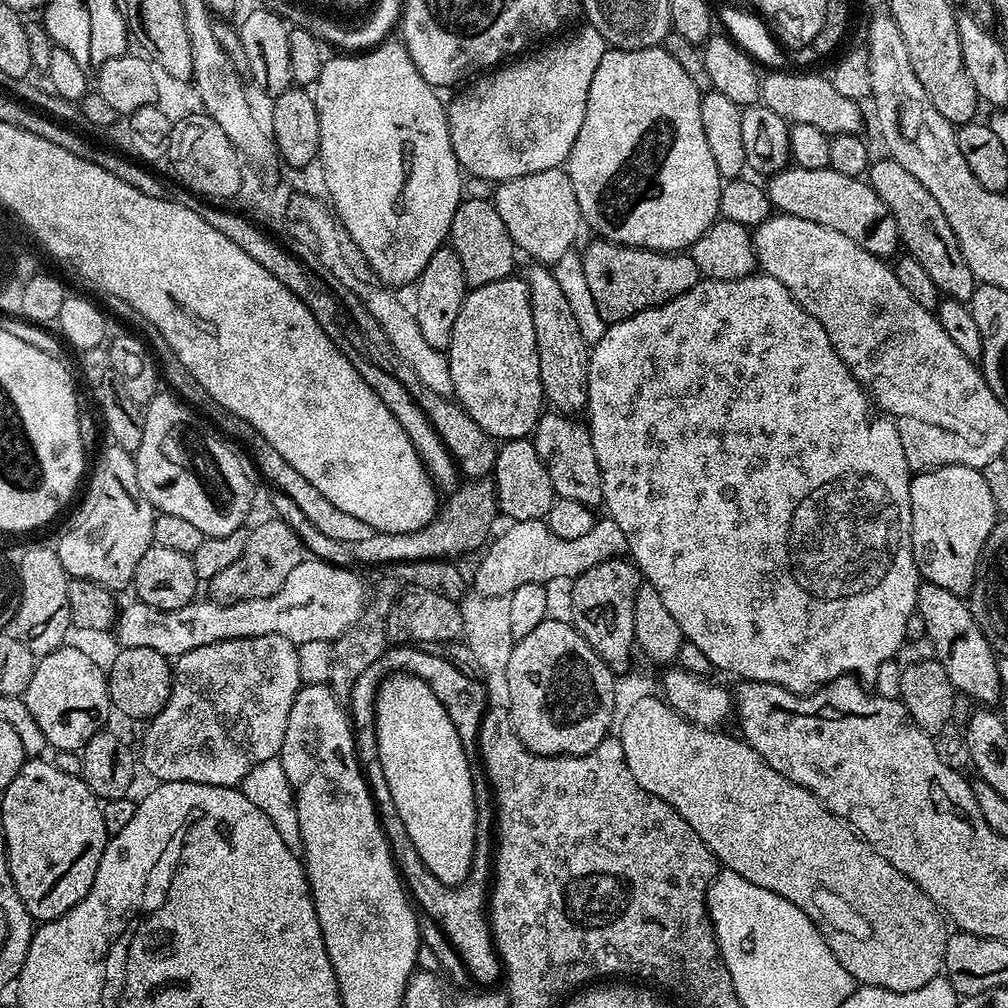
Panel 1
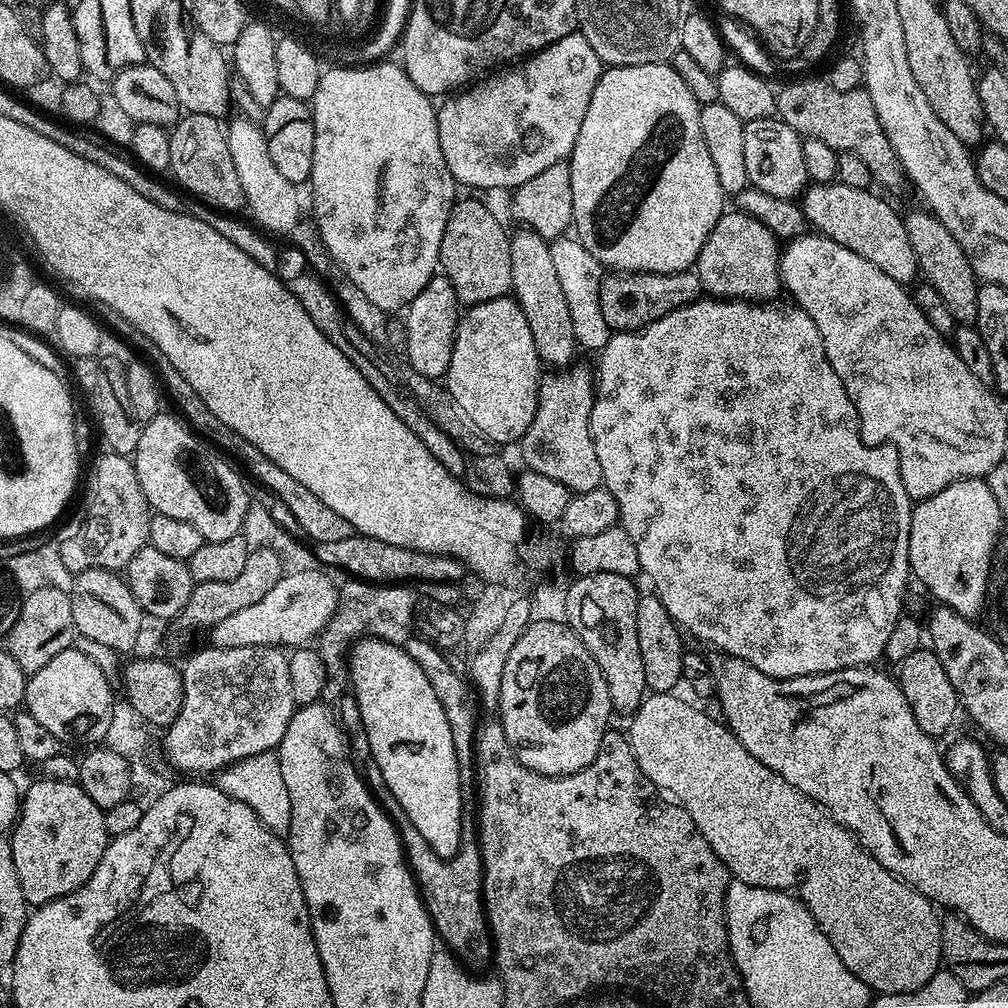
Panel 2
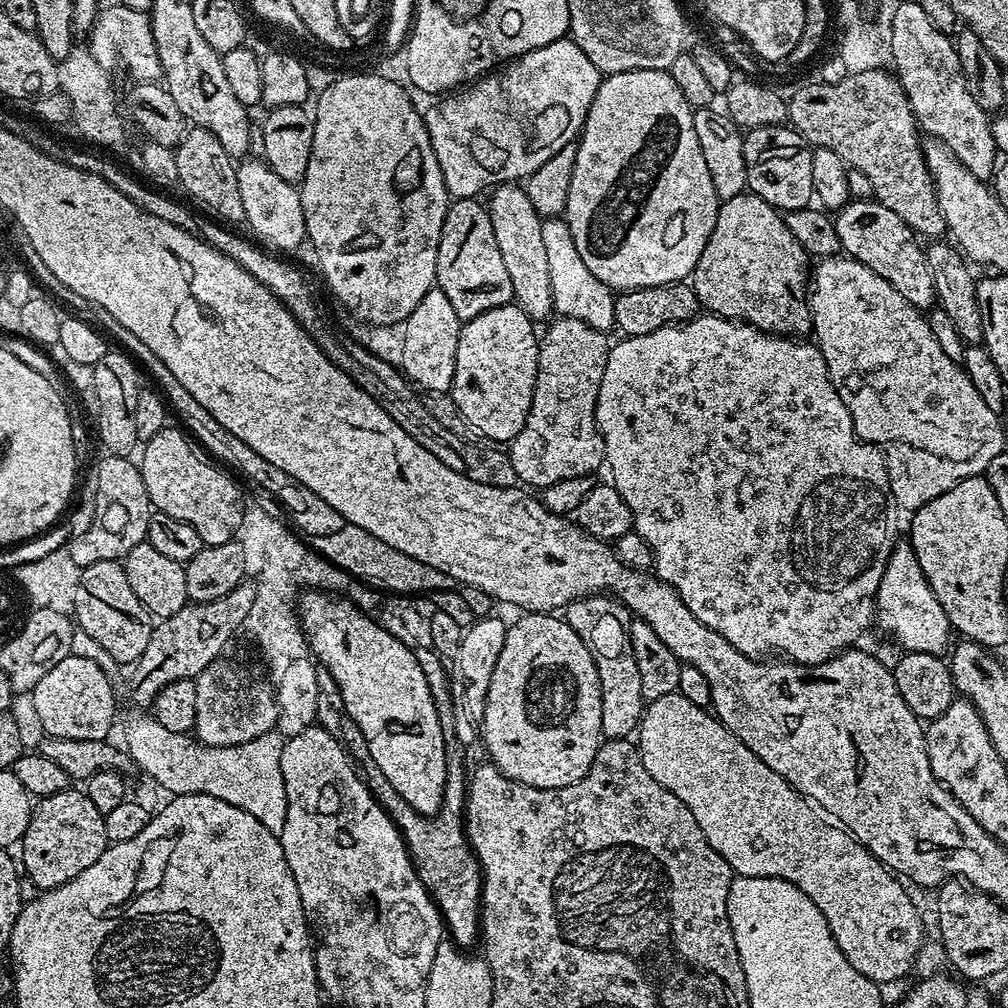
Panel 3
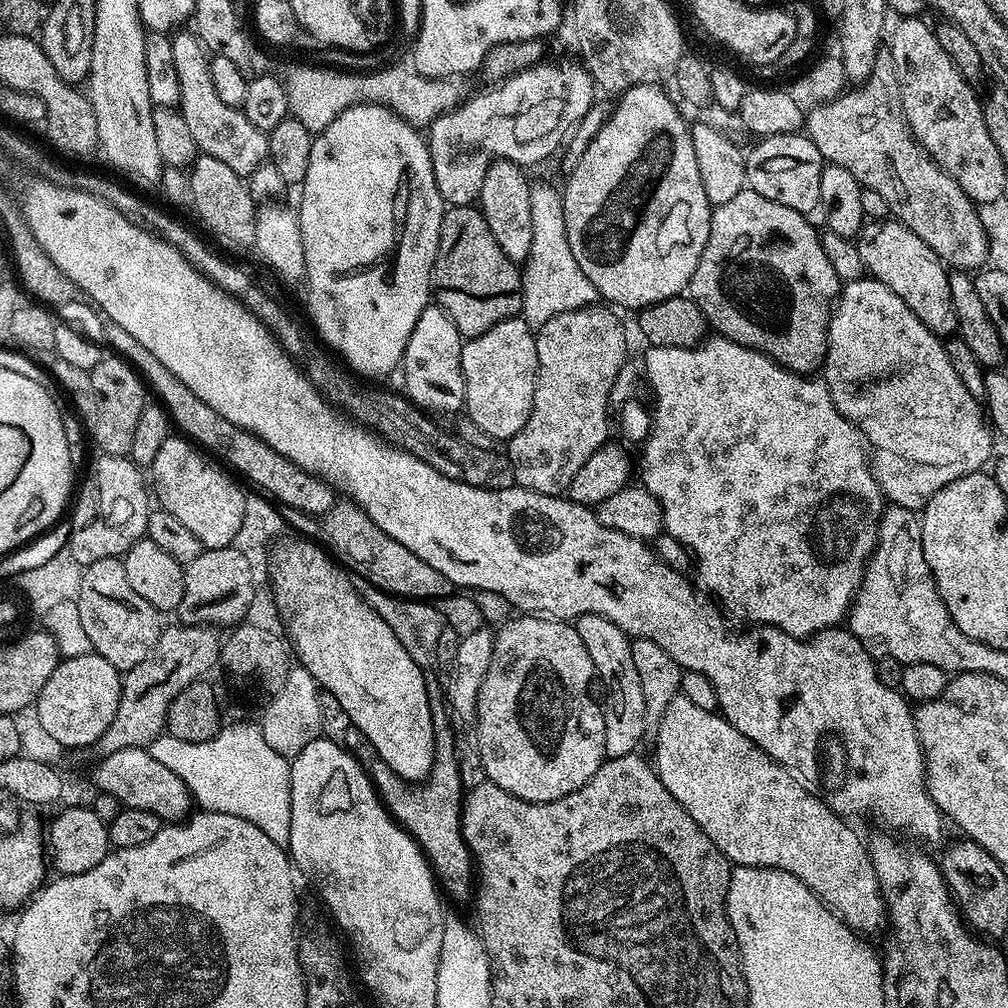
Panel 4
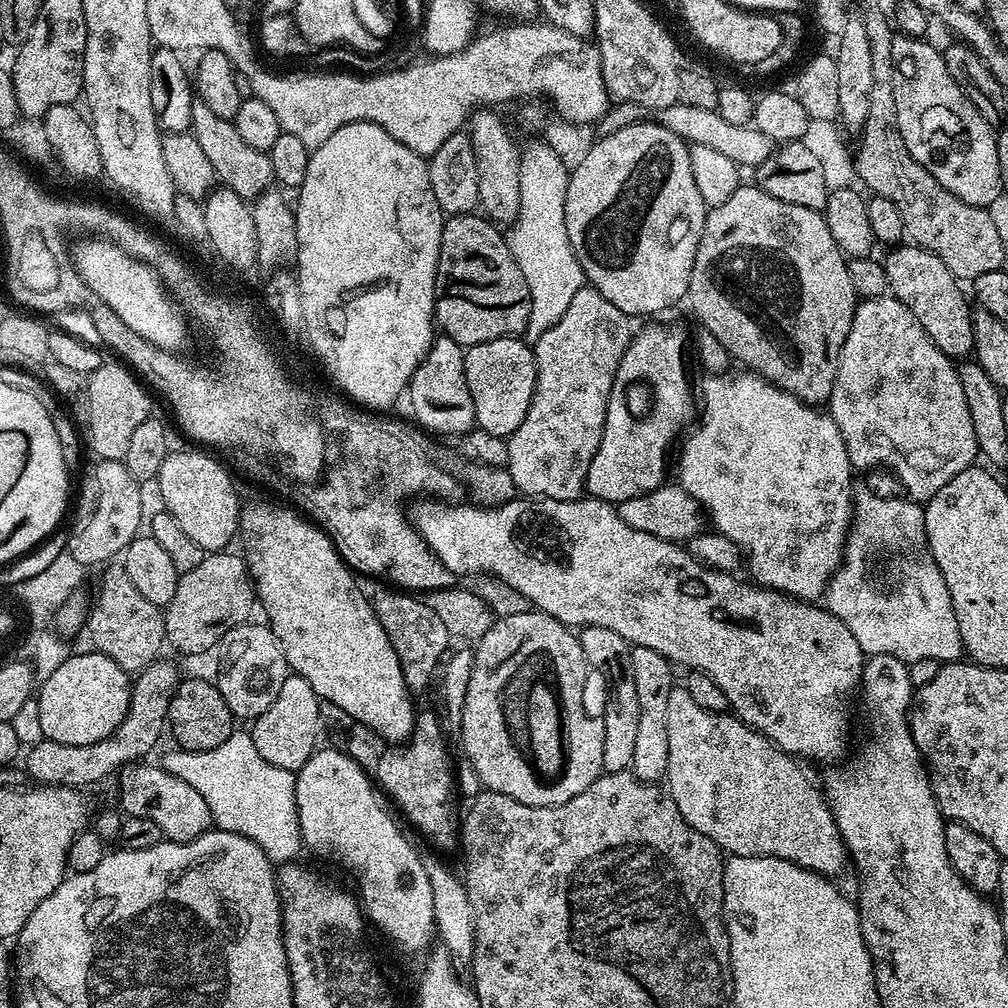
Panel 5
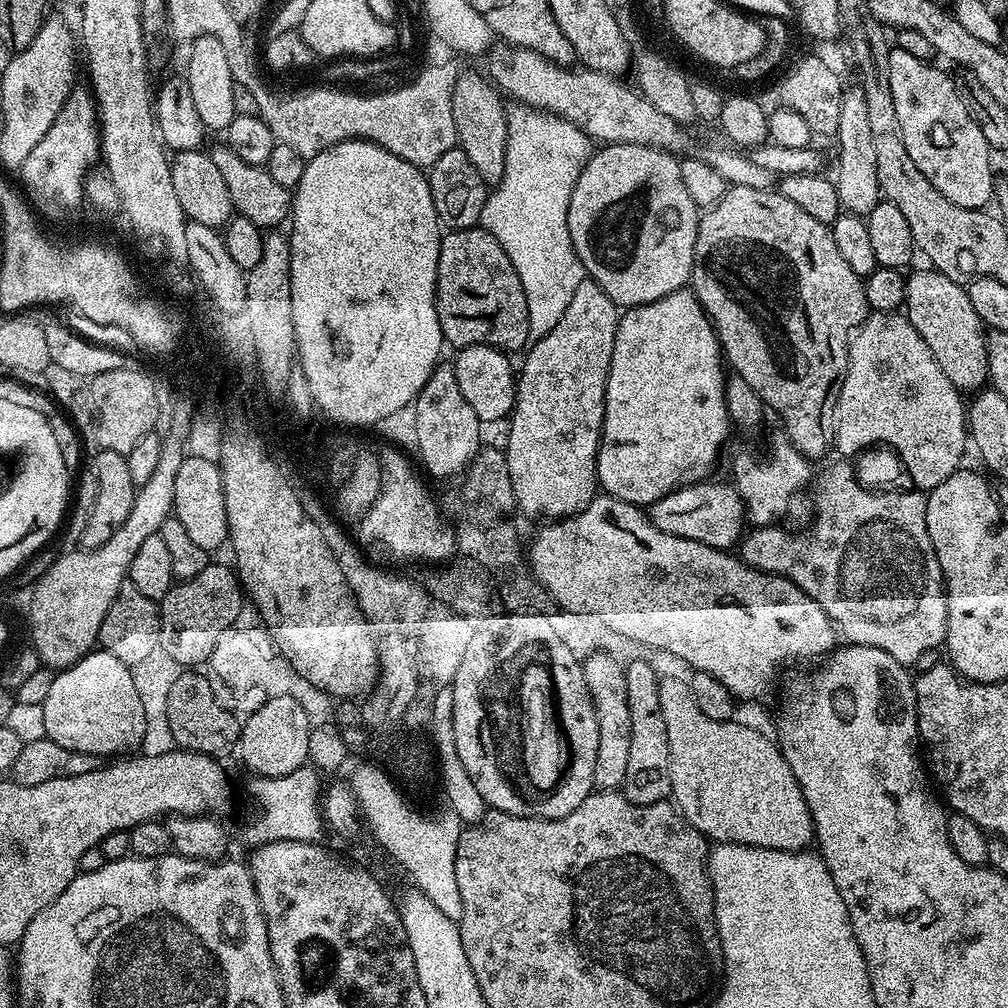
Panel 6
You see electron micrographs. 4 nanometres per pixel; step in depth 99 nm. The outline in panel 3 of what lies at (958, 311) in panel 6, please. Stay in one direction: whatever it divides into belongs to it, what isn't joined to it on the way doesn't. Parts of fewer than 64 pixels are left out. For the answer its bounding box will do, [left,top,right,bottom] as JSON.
[834,198,937,310]

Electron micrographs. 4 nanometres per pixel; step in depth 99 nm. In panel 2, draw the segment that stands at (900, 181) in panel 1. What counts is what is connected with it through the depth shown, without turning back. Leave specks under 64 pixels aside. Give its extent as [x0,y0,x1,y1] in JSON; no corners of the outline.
[904,210,980,325]

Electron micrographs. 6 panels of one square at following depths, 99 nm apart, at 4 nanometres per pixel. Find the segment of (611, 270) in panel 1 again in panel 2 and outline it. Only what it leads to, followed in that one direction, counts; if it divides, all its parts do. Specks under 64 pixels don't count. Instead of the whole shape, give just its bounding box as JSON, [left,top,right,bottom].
[600,270,701,333]

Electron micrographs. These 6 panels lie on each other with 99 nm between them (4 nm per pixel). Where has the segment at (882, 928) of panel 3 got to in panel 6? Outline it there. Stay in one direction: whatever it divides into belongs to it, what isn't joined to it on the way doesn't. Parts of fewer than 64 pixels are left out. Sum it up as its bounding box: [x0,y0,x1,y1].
[660,679,814,852]

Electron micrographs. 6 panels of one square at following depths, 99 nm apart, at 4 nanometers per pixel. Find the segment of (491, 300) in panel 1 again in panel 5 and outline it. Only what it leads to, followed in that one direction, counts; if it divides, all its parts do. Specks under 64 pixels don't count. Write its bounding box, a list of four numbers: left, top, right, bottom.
[464,336,536,438]

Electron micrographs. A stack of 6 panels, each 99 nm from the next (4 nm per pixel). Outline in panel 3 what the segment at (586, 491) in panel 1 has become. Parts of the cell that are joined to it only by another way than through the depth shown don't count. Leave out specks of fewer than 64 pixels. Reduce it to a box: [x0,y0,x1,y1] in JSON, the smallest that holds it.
[510,316,609,490]

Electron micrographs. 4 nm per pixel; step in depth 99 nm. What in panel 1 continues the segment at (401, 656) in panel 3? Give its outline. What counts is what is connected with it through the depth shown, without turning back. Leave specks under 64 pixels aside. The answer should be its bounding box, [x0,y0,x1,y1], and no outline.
[374,672,475,886]

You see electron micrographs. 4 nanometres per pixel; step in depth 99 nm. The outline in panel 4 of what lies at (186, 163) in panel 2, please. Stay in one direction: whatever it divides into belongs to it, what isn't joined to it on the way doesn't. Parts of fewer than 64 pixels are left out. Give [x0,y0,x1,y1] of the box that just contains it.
[188,154,258,258]

